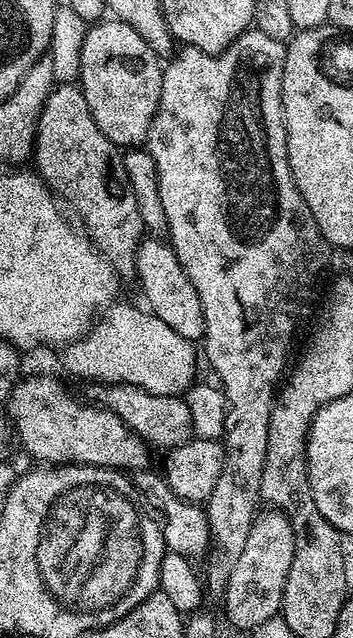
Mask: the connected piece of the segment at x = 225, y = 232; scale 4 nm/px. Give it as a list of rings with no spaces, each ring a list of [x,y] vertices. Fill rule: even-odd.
[[[252,27],[220,53],[204,53],[187,47],[179,51],[180,54],[177,52],[163,66],[158,111],[148,132],[146,148],[154,159],[154,167],[158,167],[158,195],[162,195],[162,207],[166,211],[167,240],[176,252],[178,263],[182,263],[182,271],[190,275],[198,299],[202,299],[202,353],[208,356],[213,371],[220,376],[219,384],[228,401],[222,438],[222,475],[218,475],[214,491],[206,497],[211,533],[211,548],[206,553],[206,589],[220,599],[226,591],[230,571],[234,571],[234,563],[238,563],[238,555],[246,547],[246,535],[250,535],[250,527],[256,521],[261,504],[262,471],[266,467],[270,415],[285,372],[284,360],[288,357],[296,324],[304,313],[304,304],[311,299],[312,288],[328,265],[330,246],[320,233],[314,215],[310,215],[310,207],[306,207],[306,199],[302,199],[302,191],[294,183],[288,162],[282,107],[285,42],[270,39],[270,35],[262,35],[262,31]]]

